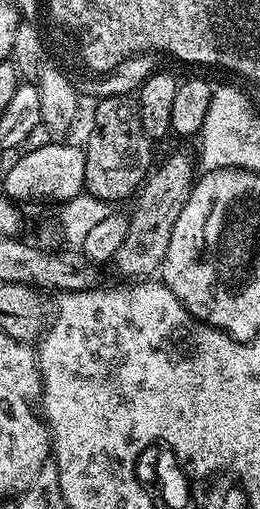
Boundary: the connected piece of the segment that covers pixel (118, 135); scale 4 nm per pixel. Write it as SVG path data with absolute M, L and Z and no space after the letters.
M129 95L104 97L94 105L95 116L91 136L84 145L85 191L109 202L129 201L142 187L151 171L150 147L152 141L142 128L138 105Z

